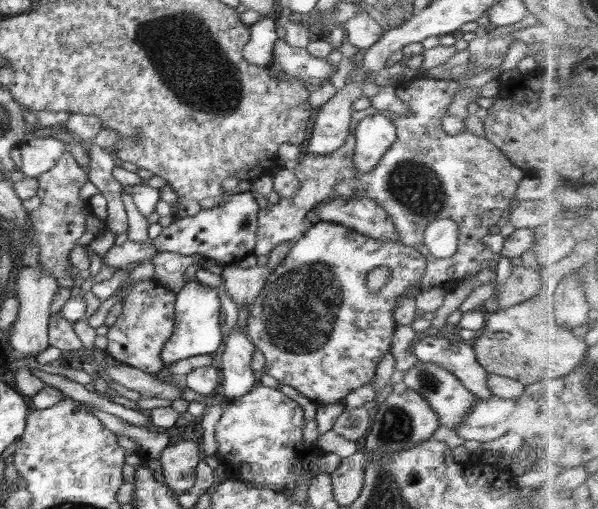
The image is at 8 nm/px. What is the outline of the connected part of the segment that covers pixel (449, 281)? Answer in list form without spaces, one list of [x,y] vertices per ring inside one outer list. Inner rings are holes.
[[[415,77],[400,82],[396,87],[396,94],[409,106],[409,111],[407,111],[405,117],[392,117],[396,127],[397,139],[385,152],[375,169],[370,170],[369,173],[359,173],[351,165],[356,142],[353,133],[355,133],[359,121],[374,113],[375,109],[369,106],[363,110],[353,111],[350,127],[352,133],[347,136],[345,144],[333,153],[329,153],[329,155],[309,153],[299,157],[299,164],[293,169],[301,183],[299,190],[290,198],[280,198],[279,203],[269,204],[267,207],[260,209],[256,230],[257,242],[253,255],[256,257],[265,255],[274,251],[274,248],[283,242],[299,240],[314,225],[307,218],[309,211],[335,197],[351,197],[373,199],[392,219],[398,242],[407,247],[421,250],[421,253],[427,258],[426,271],[419,284],[421,290],[442,288],[445,291],[450,291],[465,277],[476,275],[487,266],[496,267],[501,255],[494,254],[482,242],[482,239],[490,234],[490,228],[493,225],[503,222],[503,212],[517,203],[517,189],[525,176],[525,172],[513,165],[505,157],[505,154],[485,137],[479,137],[479,135],[471,132],[459,135],[447,135],[445,133],[441,120],[453,101],[458,87],[459,89],[467,87],[465,79],[461,78],[457,82],[454,79],[447,81]],[[438,219],[451,219],[458,227],[458,251],[453,257],[449,257],[450,259],[438,259],[432,256],[429,249],[424,245],[424,234],[427,227]]]

